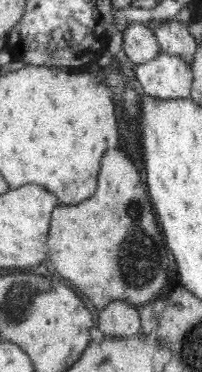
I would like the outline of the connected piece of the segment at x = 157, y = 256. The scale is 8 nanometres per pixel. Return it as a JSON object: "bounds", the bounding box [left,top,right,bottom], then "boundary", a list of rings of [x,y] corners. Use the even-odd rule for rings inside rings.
{"bounds":[46,148,179,310],"boundary":[[[108,148],[102,155],[99,173],[98,191],[90,199],[72,207],[54,209],[47,237],[52,267],[46,271],[58,271],[98,310],[114,299],[127,300],[138,307],[158,298],[167,299],[179,284],[178,267],[166,246],[146,187],[142,187],[140,172],[124,150]],[[130,199],[140,199],[140,211],[124,211],[134,207]],[[144,253],[148,257],[138,257]]]}

